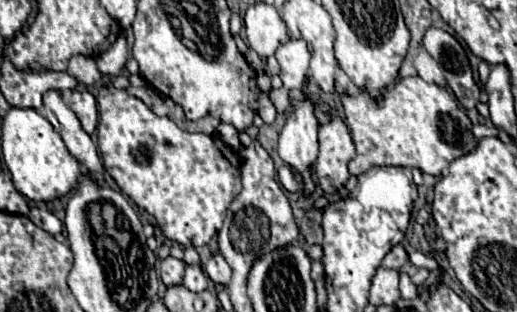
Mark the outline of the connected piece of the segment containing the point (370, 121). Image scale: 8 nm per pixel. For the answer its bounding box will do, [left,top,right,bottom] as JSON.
[340,76,476,176]

